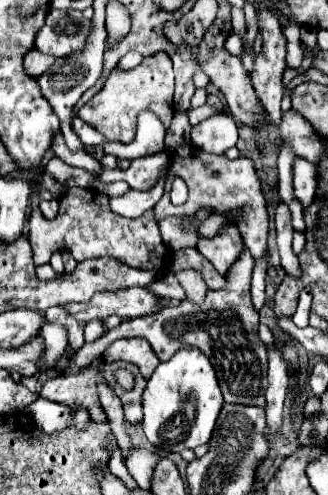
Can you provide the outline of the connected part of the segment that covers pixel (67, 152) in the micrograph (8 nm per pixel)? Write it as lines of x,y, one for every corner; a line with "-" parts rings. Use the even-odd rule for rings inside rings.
60,132
54,136
54,140
52,140
52,150
54,150
54,154
62,160
62,162
66,162
68,166
76,166
76,168
84,168
84,170
100,170
102,166
90,156
90,154
86,154
84,150
70,150
68,146
66,146
66,142
64,142
64,138
60,136

